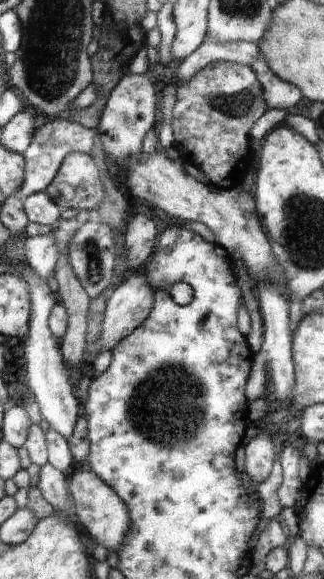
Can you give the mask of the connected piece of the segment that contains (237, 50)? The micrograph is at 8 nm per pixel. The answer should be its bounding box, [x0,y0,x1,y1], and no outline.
[174,38,259,84]

